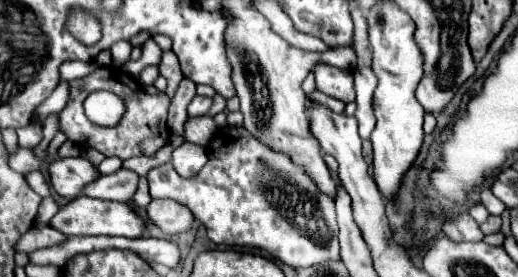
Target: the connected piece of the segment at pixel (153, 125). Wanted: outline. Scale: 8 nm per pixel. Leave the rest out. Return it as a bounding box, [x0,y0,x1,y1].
[58,66,168,160]

